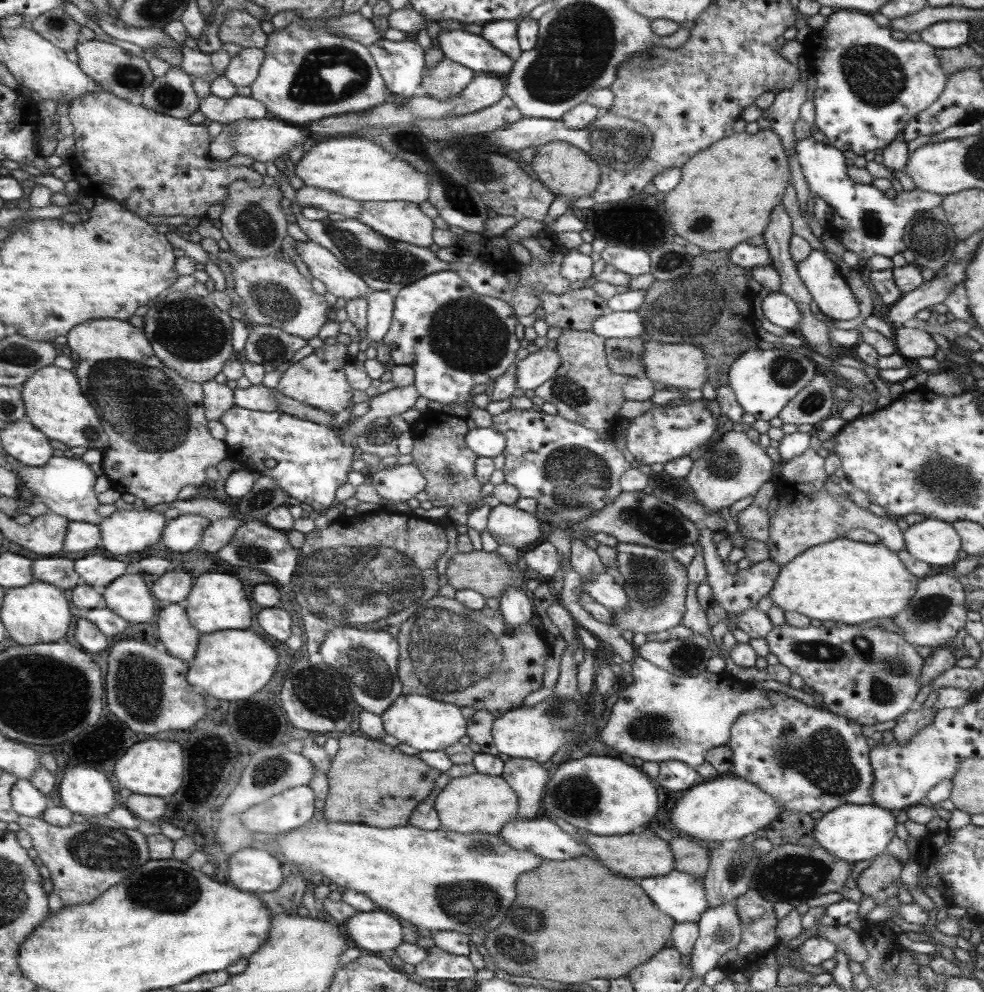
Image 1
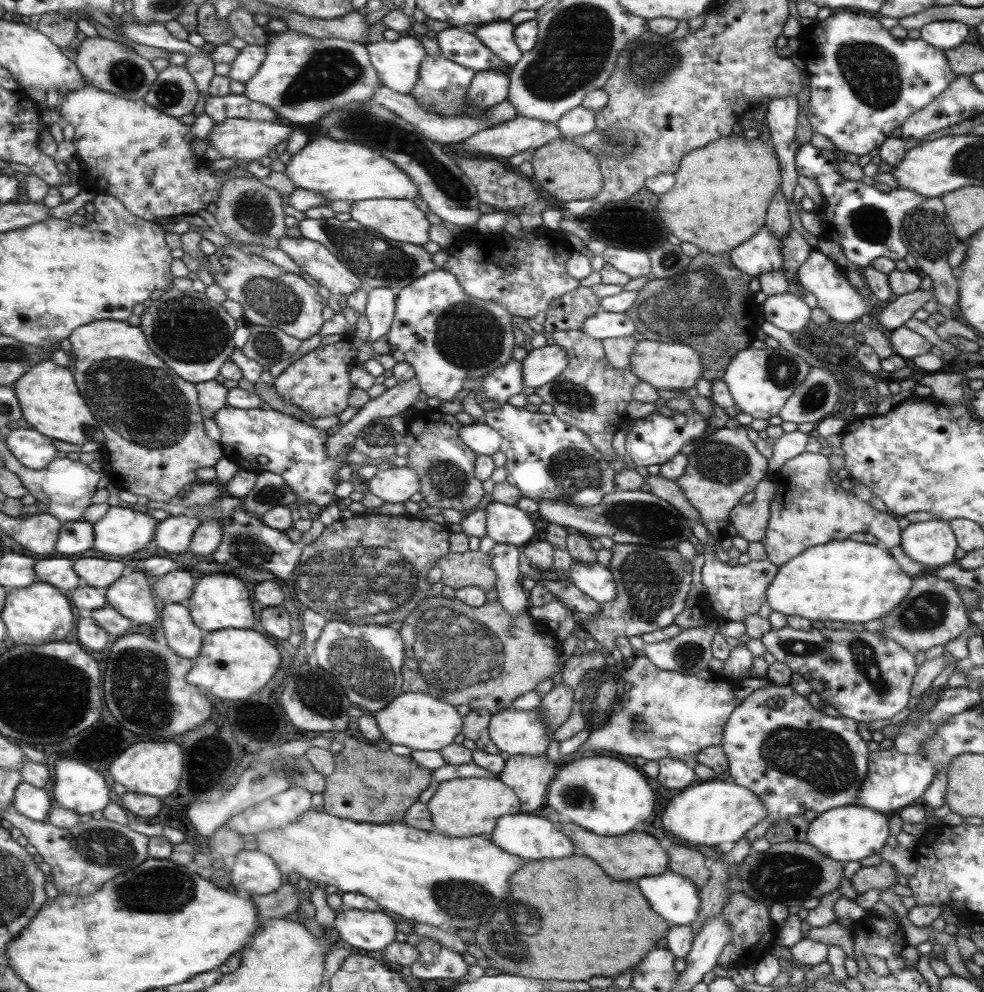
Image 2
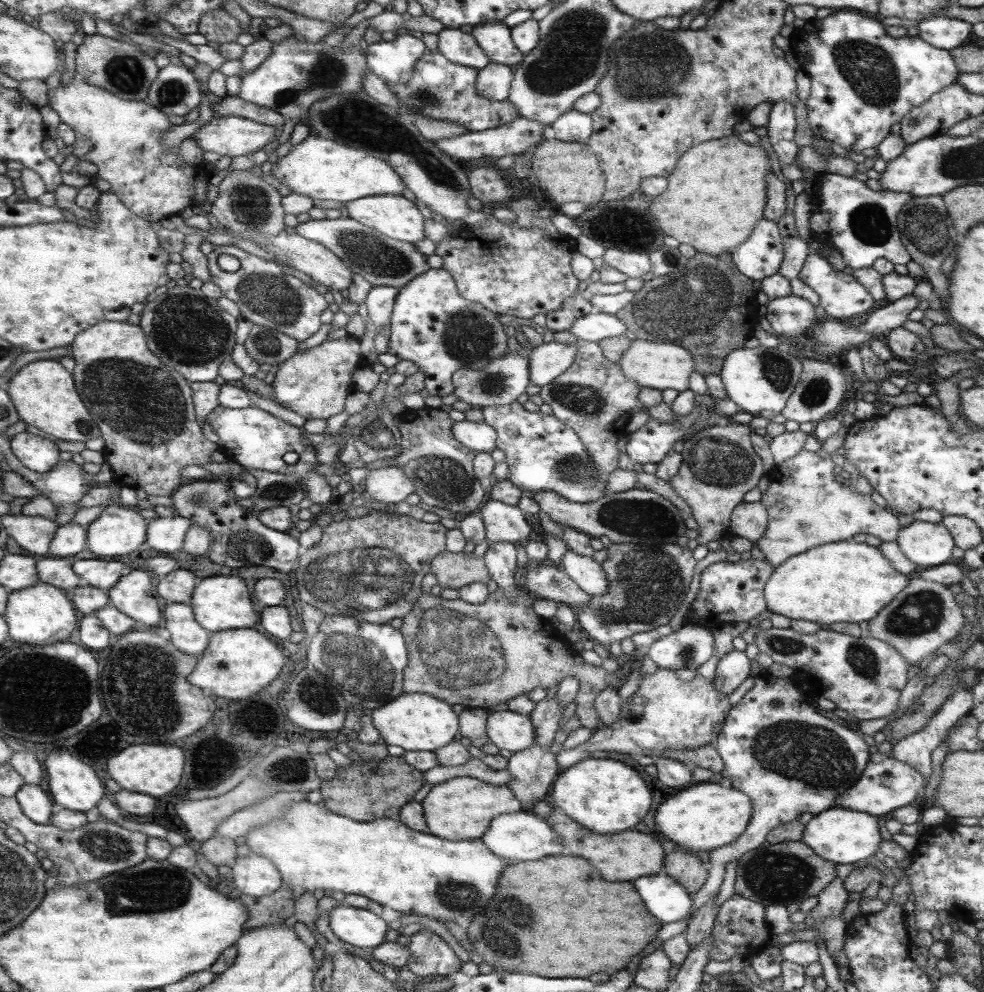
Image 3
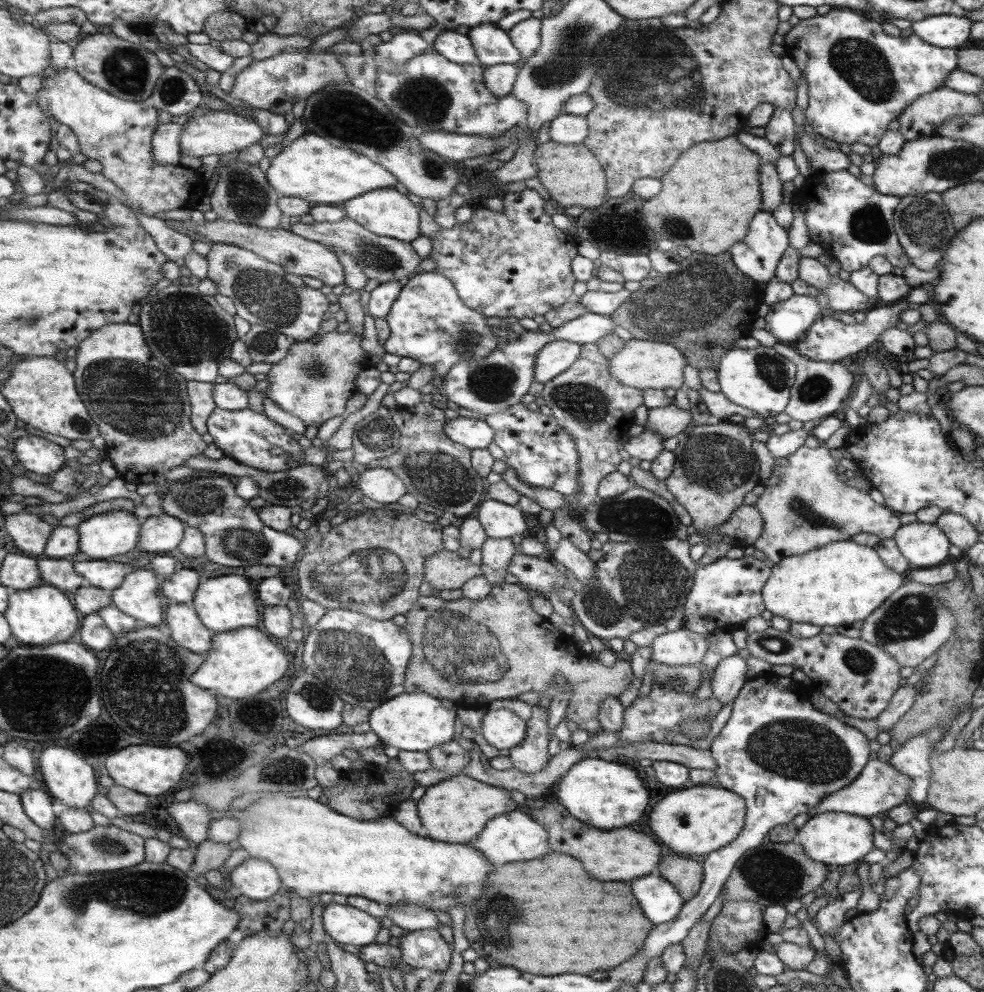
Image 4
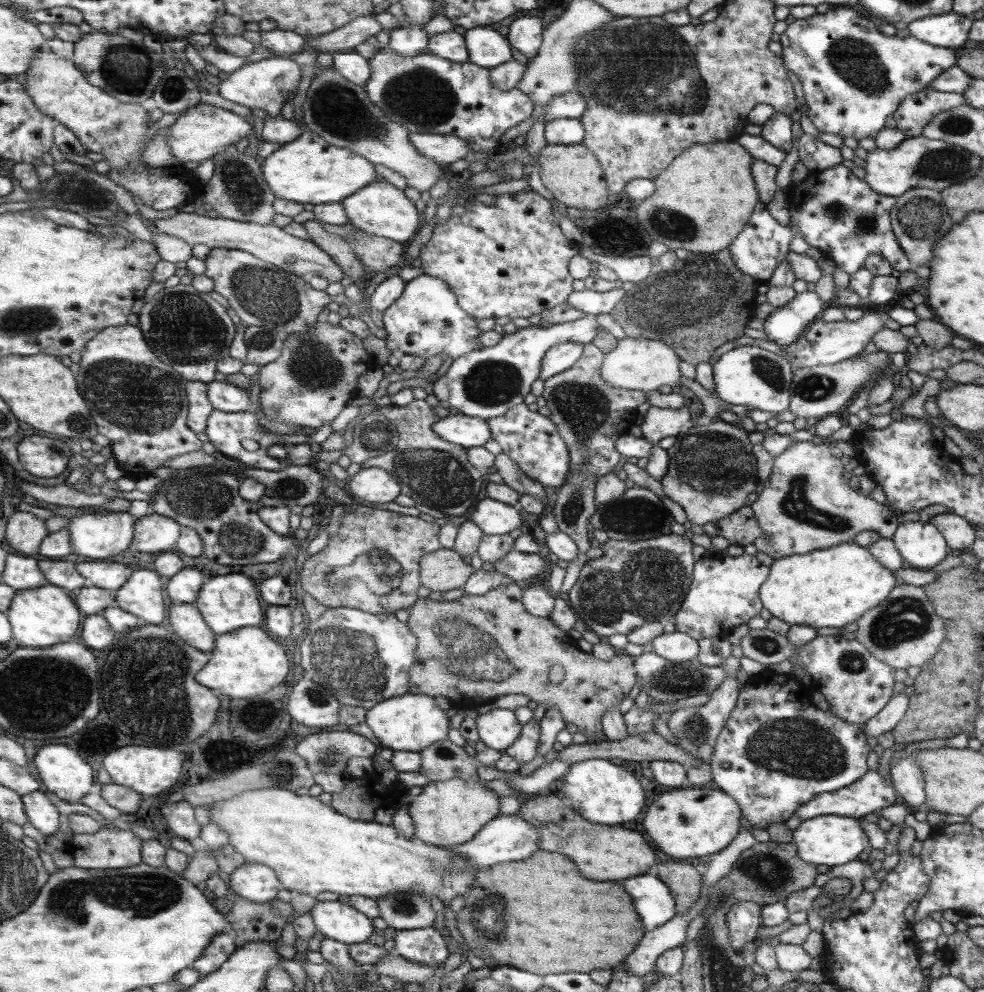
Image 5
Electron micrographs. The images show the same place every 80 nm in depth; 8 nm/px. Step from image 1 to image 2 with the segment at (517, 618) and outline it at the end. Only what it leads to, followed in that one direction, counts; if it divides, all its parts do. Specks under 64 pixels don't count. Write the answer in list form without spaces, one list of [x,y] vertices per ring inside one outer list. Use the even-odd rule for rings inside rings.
[[[495,544],[488,554],[491,557],[491,569],[495,573],[494,586],[497,590],[499,605],[511,616],[526,611],[529,596],[520,583],[521,574],[518,571],[519,550],[509,544]]]

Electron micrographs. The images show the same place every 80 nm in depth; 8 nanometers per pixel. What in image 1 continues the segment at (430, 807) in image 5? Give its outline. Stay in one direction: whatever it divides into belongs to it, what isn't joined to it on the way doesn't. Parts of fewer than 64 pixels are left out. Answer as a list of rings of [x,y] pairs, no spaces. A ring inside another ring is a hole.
[[[477,772],[469,776],[450,779],[434,798],[433,808],[440,826],[451,832],[481,832],[497,835],[518,814],[518,795],[501,776],[489,776]]]

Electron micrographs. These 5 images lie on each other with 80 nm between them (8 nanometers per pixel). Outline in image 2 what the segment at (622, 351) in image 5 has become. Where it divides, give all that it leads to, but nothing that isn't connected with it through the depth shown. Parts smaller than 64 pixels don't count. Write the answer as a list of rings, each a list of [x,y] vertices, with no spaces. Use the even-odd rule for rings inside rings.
[[[638,340],[630,354],[628,371],[634,373],[637,381],[646,382],[656,389],[686,391],[694,386],[695,380],[701,376],[702,361],[697,352],[685,344],[665,344],[659,341]]]

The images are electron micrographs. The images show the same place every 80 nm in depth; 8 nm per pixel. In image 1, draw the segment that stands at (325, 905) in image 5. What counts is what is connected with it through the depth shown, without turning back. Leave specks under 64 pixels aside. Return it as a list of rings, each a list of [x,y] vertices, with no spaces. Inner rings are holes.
[[[357,911],[343,923],[346,936],[363,953],[379,951],[391,955],[403,943],[398,917],[388,911]]]

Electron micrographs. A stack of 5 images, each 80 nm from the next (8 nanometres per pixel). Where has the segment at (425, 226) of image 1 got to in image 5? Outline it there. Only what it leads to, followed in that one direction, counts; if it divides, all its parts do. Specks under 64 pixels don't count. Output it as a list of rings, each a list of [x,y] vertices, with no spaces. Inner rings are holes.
[[[379,180],[375,184],[361,188],[361,191],[356,195],[349,196],[342,203],[346,208],[350,222],[368,234],[387,237],[400,243],[408,243],[417,232],[415,226],[419,224],[420,214],[417,214],[411,200],[407,200],[399,188],[395,188],[393,184],[389,184],[385,180]]]

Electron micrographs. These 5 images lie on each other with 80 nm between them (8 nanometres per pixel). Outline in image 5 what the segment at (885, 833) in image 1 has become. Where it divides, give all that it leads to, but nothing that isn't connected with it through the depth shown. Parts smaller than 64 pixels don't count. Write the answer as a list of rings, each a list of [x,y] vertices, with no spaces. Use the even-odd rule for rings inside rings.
[[[816,816],[803,820],[792,832],[792,843],[797,851],[797,858],[813,865],[838,867],[839,865],[855,861],[859,852],[867,846],[867,836],[861,829],[861,823],[849,816]]]

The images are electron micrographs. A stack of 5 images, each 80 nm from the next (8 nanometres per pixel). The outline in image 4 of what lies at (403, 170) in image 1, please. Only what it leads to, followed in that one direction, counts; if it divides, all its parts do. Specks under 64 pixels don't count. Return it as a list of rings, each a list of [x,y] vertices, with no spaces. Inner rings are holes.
[[[311,133],[302,134],[271,158],[266,176],[282,197],[297,197],[317,205],[344,204],[373,190],[396,188],[399,182],[389,170],[368,156],[333,146],[325,138]]]

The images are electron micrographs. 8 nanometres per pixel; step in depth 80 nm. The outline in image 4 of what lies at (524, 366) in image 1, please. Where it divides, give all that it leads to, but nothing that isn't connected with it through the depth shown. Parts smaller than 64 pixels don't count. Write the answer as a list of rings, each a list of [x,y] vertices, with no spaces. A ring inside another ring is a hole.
[[[553,340],[538,352],[535,359],[535,382],[543,384],[561,375],[578,360],[582,345]]]

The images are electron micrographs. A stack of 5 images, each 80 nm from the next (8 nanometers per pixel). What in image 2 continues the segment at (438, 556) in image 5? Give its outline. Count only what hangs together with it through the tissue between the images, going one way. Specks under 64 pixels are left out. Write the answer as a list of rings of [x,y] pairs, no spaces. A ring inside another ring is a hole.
[[[479,551],[448,553],[436,566],[441,570],[442,584],[454,590],[477,586],[483,593],[487,593],[495,588],[495,573],[491,569],[489,554],[482,554]]]

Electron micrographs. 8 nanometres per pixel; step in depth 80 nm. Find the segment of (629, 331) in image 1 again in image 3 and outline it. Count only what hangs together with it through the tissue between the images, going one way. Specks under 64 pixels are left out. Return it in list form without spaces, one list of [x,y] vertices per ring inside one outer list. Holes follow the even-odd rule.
[[[594,310],[581,318],[577,318],[567,332],[574,334],[578,340],[587,342],[599,342],[604,338],[624,335],[627,329],[623,327],[621,321],[617,320],[616,315]]]

